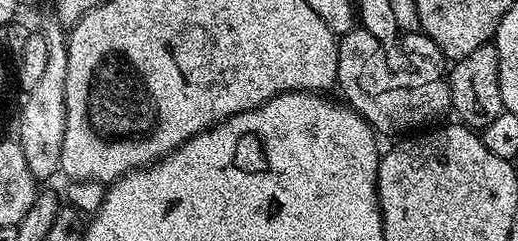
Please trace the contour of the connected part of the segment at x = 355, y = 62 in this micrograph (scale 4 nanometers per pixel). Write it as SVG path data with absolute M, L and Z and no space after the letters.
M354 27L347 34L338 38L336 55L337 89L340 89L344 102L358 111L376 134L403 135L418 129L437 125L446 114L450 114L453 102L451 89L447 78L447 67L443 62L441 50L424 33L411 33L402 36L399 41L401 51L401 77L395 77L393 69L388 62L387 49L381 45L377 37L372 36L362 27Z

